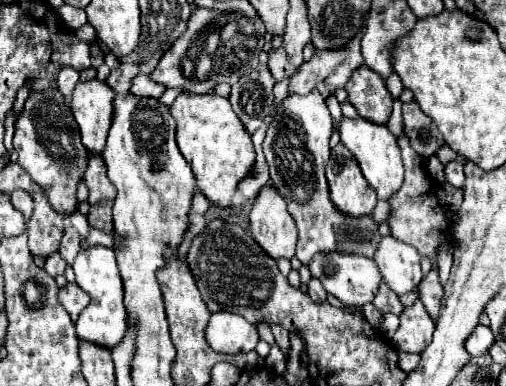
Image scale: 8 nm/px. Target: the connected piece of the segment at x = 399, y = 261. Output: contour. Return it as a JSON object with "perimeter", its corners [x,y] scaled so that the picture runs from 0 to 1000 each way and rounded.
{"perimeter":[[[759,611],[747,627],[739,679],[759,720],[759,731],[791,767],[822,751],[834,720],[830,699],[830,658],[822,658],[818,637],[791,627],[775,611]]]}

